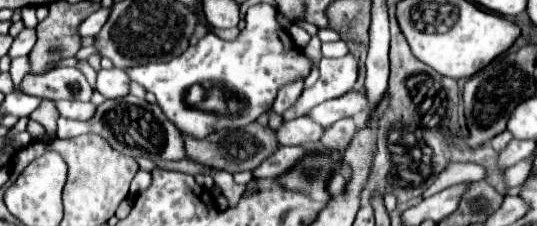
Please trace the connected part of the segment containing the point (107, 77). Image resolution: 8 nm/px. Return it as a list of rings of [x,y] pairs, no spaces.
[[[100,69],[96,79],[96,91],[100,91],[106,99],[120,99],[128,95],[128,77],[124,77],[122,69]]]

